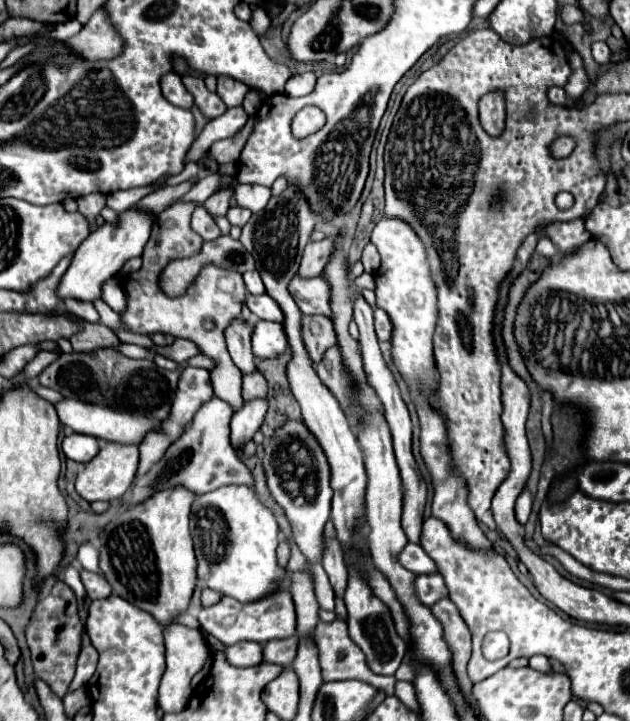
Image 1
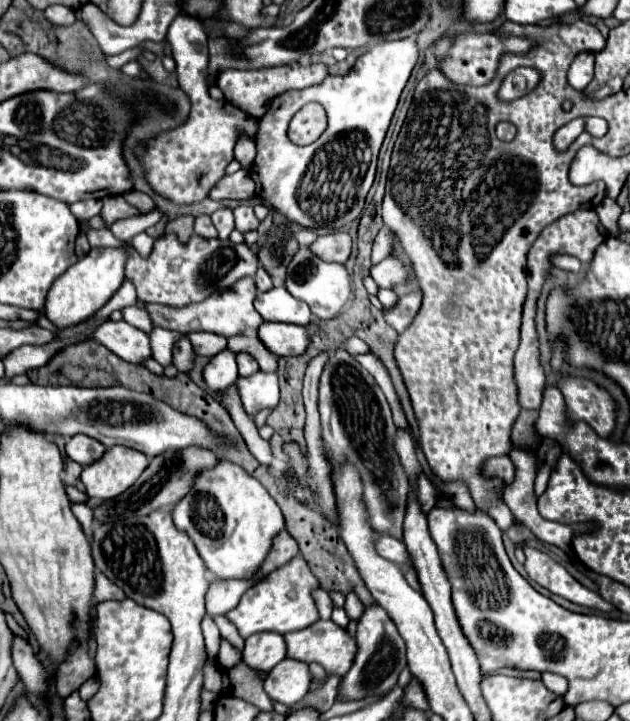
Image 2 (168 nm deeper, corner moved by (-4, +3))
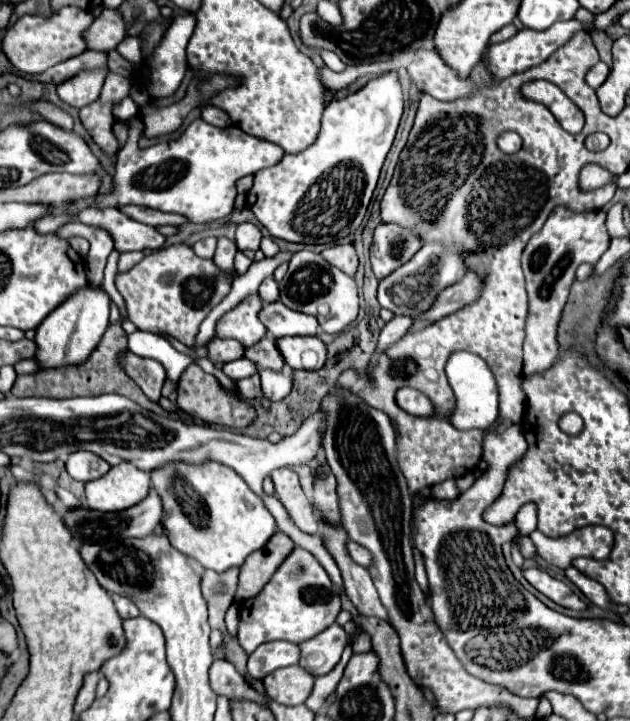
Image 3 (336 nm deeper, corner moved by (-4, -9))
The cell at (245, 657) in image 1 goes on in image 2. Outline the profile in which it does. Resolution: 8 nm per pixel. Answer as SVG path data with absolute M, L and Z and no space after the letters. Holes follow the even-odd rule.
M277 632L253 634L245 640L243 656L247 664L253 664L253 668L269 672L277 662L281 662L287 656L285 638Z

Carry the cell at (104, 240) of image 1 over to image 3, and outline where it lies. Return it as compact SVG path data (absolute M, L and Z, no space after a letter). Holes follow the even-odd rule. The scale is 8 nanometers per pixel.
M85 286L81 292L73 292L69 300L63 300L37 328L35 342L39 350L35 358L41 366L59 368L65 364L85 362L109 326L109 306L111 296L101 286Z

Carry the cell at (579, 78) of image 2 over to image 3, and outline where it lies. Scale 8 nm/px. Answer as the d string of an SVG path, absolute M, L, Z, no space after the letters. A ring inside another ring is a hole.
M599 62L599 64L595 64L595 66L593 66L593 68L587 72L585 82L587 82L591 88L599 88L599 86L605 82L607 74L609 74L607 64L605 64L605 62Z

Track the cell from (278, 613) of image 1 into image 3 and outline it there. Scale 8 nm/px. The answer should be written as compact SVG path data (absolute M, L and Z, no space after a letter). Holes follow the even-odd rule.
M295 548L265 584L265 588L257 596L245 600L237 630L241 646L247 654L251 654L263 642L287 640L299 644L317 636L335 622L335 616L341 610L337 590L339 588L333 588L333 582L315 556L303 548Z

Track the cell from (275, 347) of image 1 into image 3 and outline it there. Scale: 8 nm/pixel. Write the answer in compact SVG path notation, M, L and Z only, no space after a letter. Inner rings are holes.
M277 338L277 350L293 370L319 370L325 364L327 348L319 338Z

